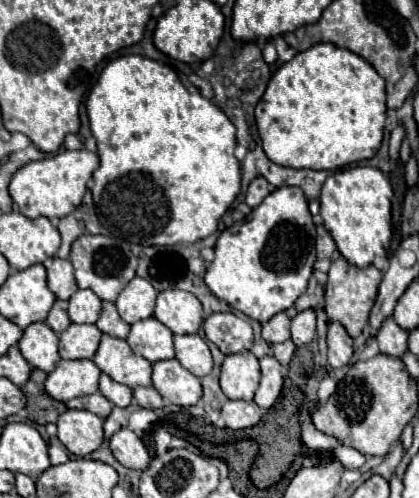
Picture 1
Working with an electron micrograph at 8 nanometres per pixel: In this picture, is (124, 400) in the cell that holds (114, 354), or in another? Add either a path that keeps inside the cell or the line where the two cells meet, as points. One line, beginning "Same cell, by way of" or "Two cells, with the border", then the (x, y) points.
Two cells, with the border (102, 373), (110, 376), (115, 382), (125, 384), (125, 386), (129, 386), (132, 389)

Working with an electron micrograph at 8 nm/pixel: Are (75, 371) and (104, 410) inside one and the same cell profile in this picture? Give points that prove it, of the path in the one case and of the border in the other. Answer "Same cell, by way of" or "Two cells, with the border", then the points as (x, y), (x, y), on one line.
Two cells, with the border (66, 403), (69, 402), (69, 400), (72, 400), (73, 398), (79, 398), (79, 396), (89, 396), (89, 394), (94, 394), (95, 392), (99, 391)

